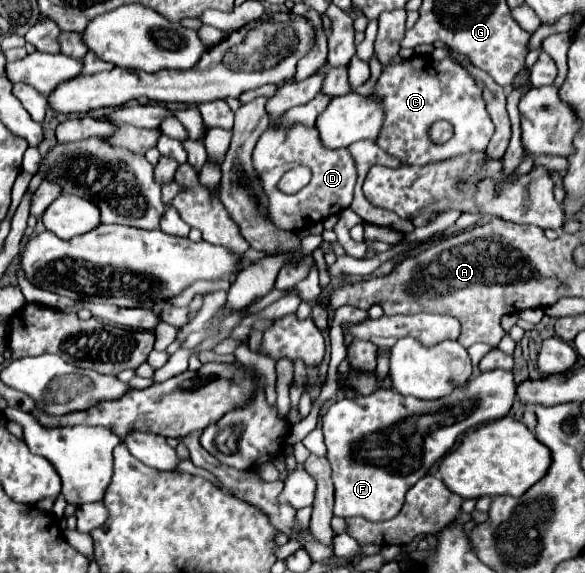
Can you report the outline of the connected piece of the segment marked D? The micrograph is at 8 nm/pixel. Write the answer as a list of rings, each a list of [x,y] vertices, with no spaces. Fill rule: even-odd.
[[[270,124],[266,132],[260,136],[254,154],[254,168],[262,178],[262,184],[268,192],[270,202],[270,218],[276,226],[284,230],[304,230],[316,222],[326,220],[330,214],[338,214],[346,210],[352,202],[352,190],[356,184],[356,164],[348,148],[328,150],[320,142],[320,134],[316,128],[308,128],[304,124],[280,126]],[[294,166],[308,166],[312,170],[312,180],[296,194],[284,194],[276,188],[282,174],[292,170]]]

